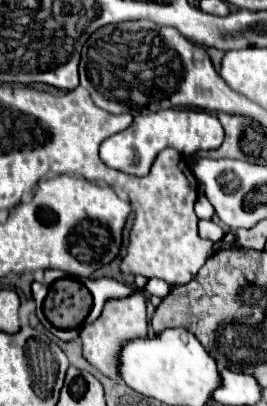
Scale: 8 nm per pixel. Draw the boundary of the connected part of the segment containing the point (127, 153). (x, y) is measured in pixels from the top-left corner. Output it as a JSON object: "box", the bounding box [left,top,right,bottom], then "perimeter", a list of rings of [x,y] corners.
{"box":[100,108,224,176],"perimeter":[[[170,108],[158,110],[156,114],[136,116],[132,126],[124,132],[118,132],[110,138],[106,138],[100,144],[100,158],[106,166],[116,168],[126,174],[144,176],[150,170],[150,164],[154,156],[164,148],[174,148],[180,154],[194,154],[198,150],[212,150],[218,148],[224,140],[224,130],[216,116],[200,109]]]}

